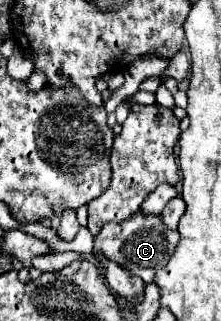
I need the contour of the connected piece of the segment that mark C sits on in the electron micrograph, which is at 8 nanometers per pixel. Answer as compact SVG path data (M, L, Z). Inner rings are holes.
M138 210L132 214L132 218L124 222L112 222L100 230L100 234L94 240L94 252L102 252L106 258L118 262L122 268L126 268L130 274L142 278L146 284L154 280L154 274L168 262L172 256L176 244L178 244L178 232L172 232L160 222L160 214L144 214Z

